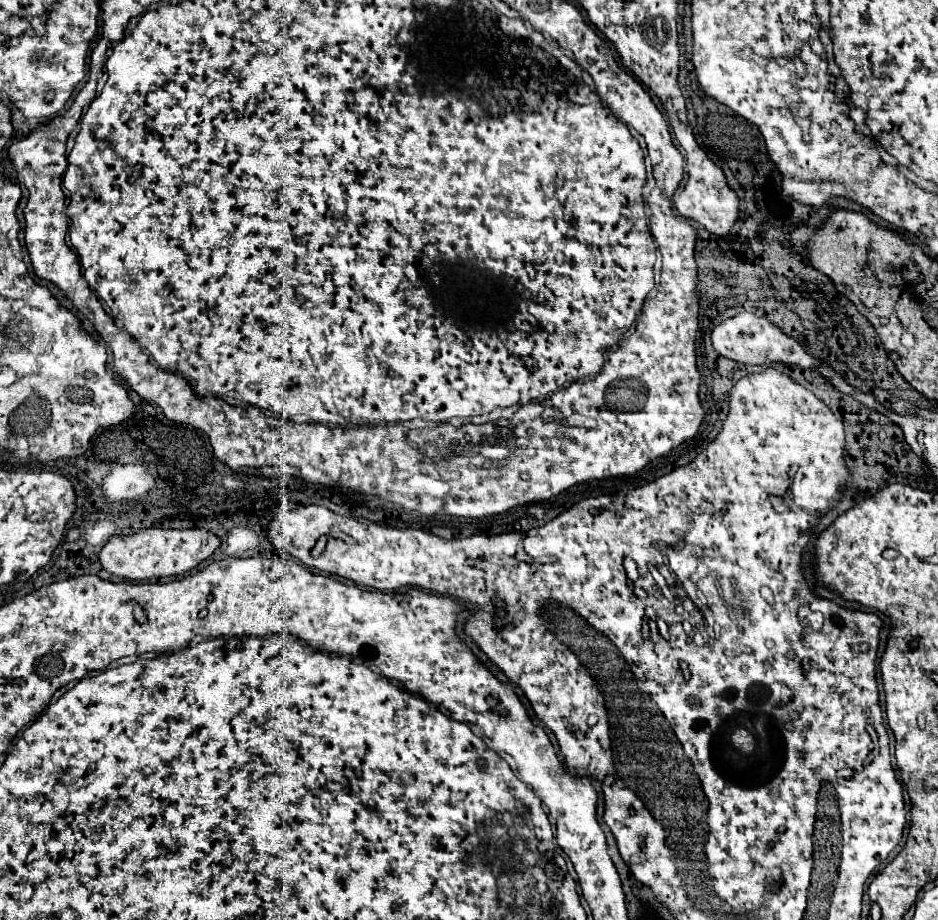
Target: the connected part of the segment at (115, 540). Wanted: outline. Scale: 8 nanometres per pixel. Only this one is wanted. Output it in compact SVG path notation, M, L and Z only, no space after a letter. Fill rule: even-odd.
M149 527L139 529L131 535L113 535L107 545L99 553L99 561L105 571L133 579L159 579L159 577L173 577L183 575L195 569L199 563L209 559L219 549L219 537L207 529L163 529L163 527Z

